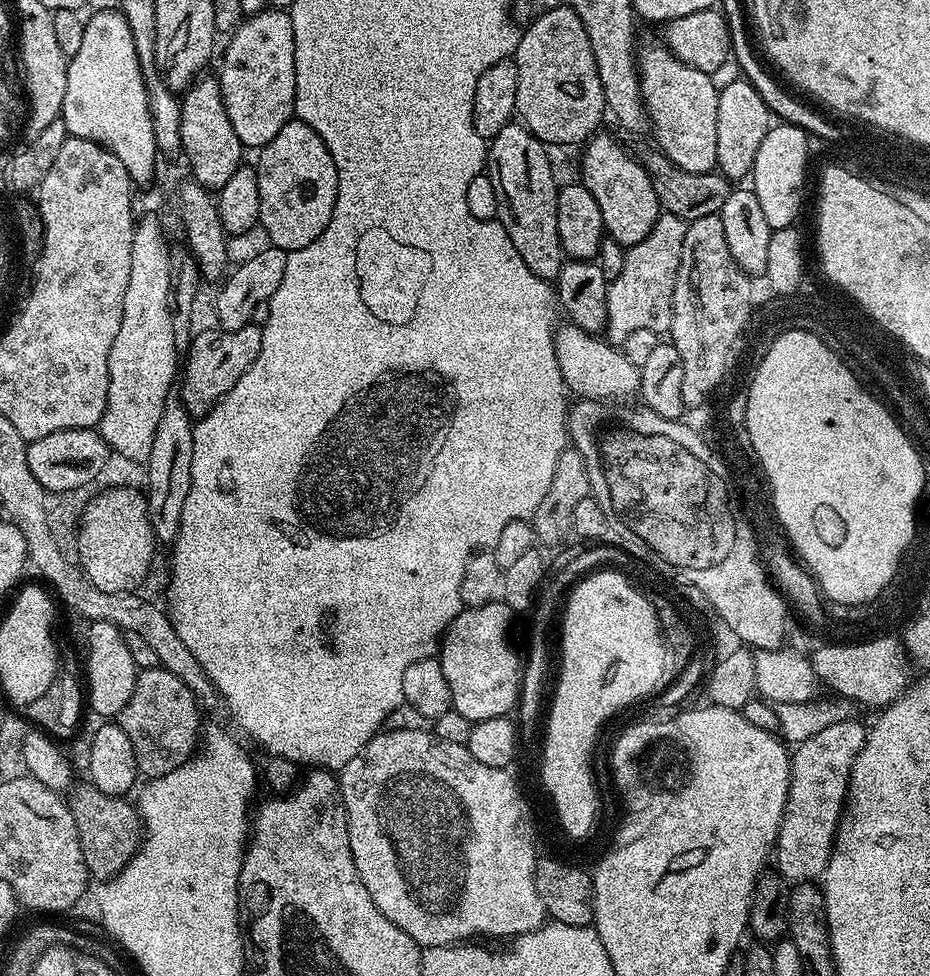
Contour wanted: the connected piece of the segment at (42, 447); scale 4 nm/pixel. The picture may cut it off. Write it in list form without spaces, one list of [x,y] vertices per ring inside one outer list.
[[[67,428],[46,438],[38,438],[27,445],[26,461],[30,472],[41,483],[48,494],[53,492],[72,492],[84,488],[108,464],[110,449],[99,431],[91,428]]]

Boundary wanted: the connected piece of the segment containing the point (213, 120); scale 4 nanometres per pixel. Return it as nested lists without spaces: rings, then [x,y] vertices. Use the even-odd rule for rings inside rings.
[[[215,75],[207,76],[193,82],[180,100],[180,147],[183,159],[188,159],[191,179],[203,188],[218,190],[226,186],[234,170],[240,168],[246,149],[238,134],[234,134],[234,126],[230,126],[230,114],[226,114],[226,106],[222,102],[219,79]]]

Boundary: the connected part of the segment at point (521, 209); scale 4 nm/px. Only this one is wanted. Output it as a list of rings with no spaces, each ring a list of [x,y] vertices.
[[[511,122],[500,130],[487,145],[486,174],[494,182],[498,194],[496,219],[510,234],[522,262],[538,274],[538,278],[552,282],[562,270],[566,255],[558,234],[558,181],[552,169],[549,149],[523,123]]]

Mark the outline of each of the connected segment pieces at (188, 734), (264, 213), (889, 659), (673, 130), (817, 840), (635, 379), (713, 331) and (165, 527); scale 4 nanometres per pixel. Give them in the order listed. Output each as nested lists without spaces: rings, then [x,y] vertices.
[[[157,666],[145,668],[137,675],[134,694],[130,694],[130,702],[126,702],[120,711],[118,723],[122,730],[126,730],[130,746],[134,746],[141,777],[165,776],[192,759],[202,740],[200,715],[202,709],[194,694],[190,694],[186,682],[170,674],[170,670]]]
[[[295,118],[288,120],[268,145],[259,149],[258,156],[260,161],[255,161],[254,167],[260,195],[259,227],[268,235],[267,243],[286,253],[310,246],[326,230],[334,214],[338,190],[334,158],[330,158],[322,138],[306,122]]]
[[[824,642],[816,653],[811,653],[810,661],[814,674],[829,693],[843,698],[853,705],[865,704],[868,708],[883,710],[904,695],[905,687],[900,687],[901,667],[895,665],[897,655],[888,648],[841,647],[829,648]]]
[[[660,42],[648,44],[644,49],[642,47],[639,49],[638,69],[647,123],[650,125],[650,131],[652,130],[656,135],[655,147],[682,170],[713,171],[718,158],[718,94],[720,93],[715,79],[707,72],[683,64],[667,46]]]
[[[856,718],[834,722],[826,730],[818,730],[814,738],[795,745],[791,753],[790,790],[784,817],[778,830],[774,849],[774,868],[789,882],[816,882],[821,879],[832,853],[832,843],[836,841],[836,831],[840,825],[840,816],[844,813],[844,801],[848,798],[848,779],[854,758],[862,750],[866,735],[865,725],[860,725]]]
[[[571,322],[561,323],[557,327],[556,357],[564,385],[569,393],[577,397],[616,402],[619,396],[635,397],[640,391],[640,370],[624,357],[623,351],[599,335],[583,332]]]
[[[719,215],[687,221],[687,226],[672,299],[670,343],[682,354],[684,403],[696,404],[717,381],[729,375],[732,347],[754,316],[754,280],[734,262]]]
[[[170,394],[166,406],[162,406],[162,418],[158,418],[158,430],[154,430],[154,450],[146,462],[148,468],[148,517],[152,534],[161,545],[171,546],[182,522],[182,506],[186,506],[186,494],[192,489],[194,466],[194,418],[184,408],[179,395]]]

